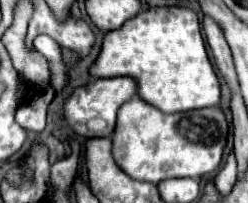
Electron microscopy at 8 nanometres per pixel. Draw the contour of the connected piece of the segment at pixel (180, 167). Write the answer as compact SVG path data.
M135 95L119 109L117 129L113 133L113 157L117 165L121 165L121 169L125 169L125 173L137 181L159 183L173 177L201 179L207 175L215 175L221 169L221 157L227 145L227 135L229 135L229 121L225 119L221 107L195 109L185 113L163 113L157 107L143 101L139 95Z

